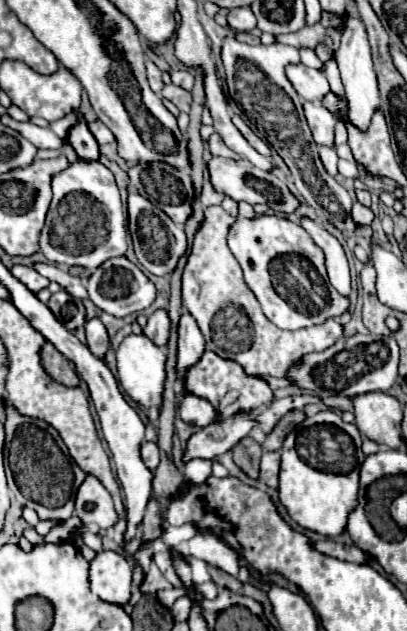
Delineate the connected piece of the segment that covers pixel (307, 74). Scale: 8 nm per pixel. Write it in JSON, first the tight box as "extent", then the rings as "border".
{"extent":[286,64,330,100],"border":[[[296,64],[296,66],[288,66],[286,68],[286,76],[292,82],[292,86],[296,88],[296,92],[304,98],[304,100],[322,100],[330,88],[328,88],[328,80],[322,72],[312,70],[304,64]]]}

